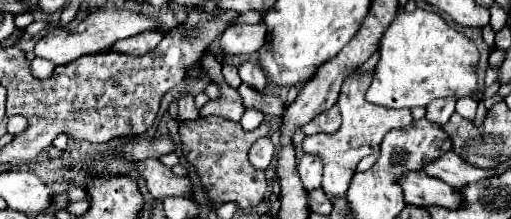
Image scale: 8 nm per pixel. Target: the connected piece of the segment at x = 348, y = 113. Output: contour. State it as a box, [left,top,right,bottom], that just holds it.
[301,71,413,197]

